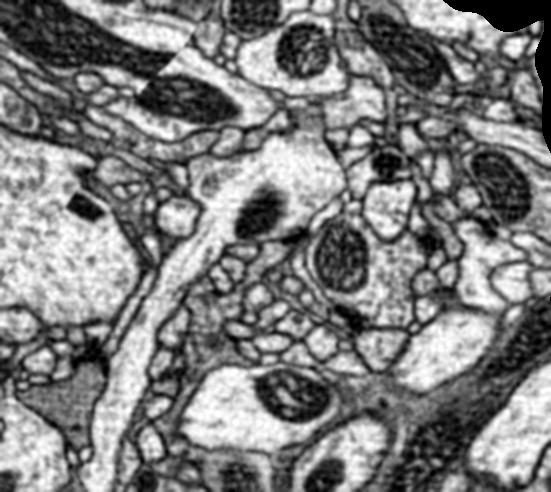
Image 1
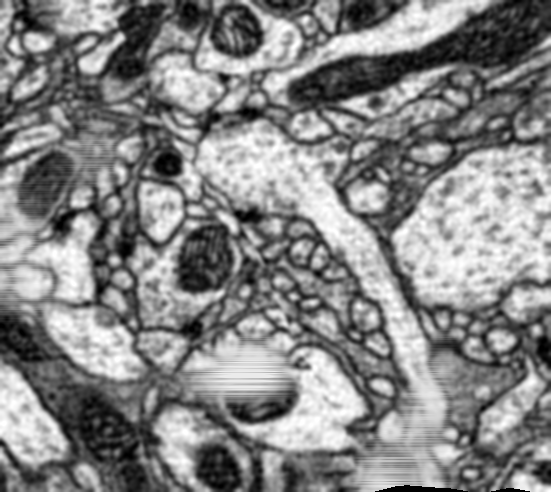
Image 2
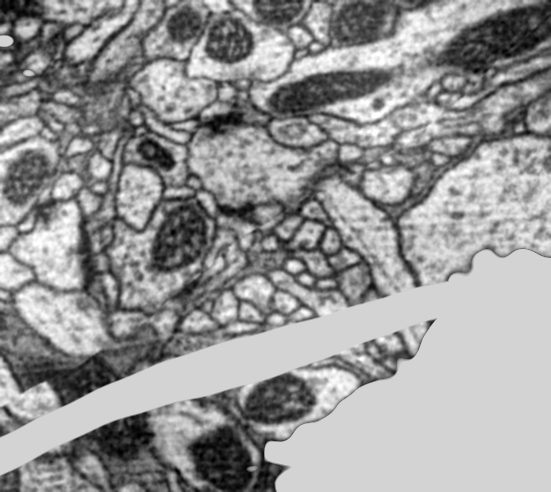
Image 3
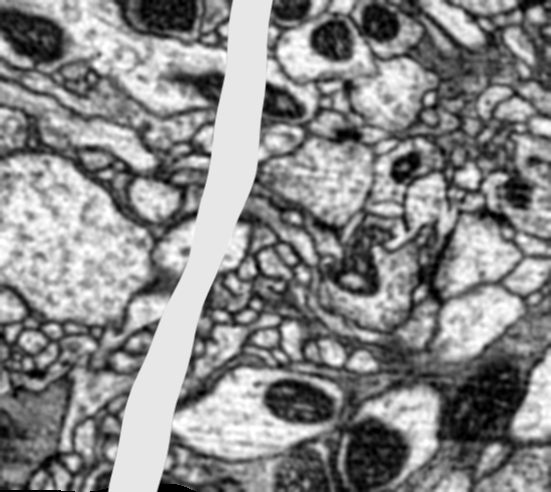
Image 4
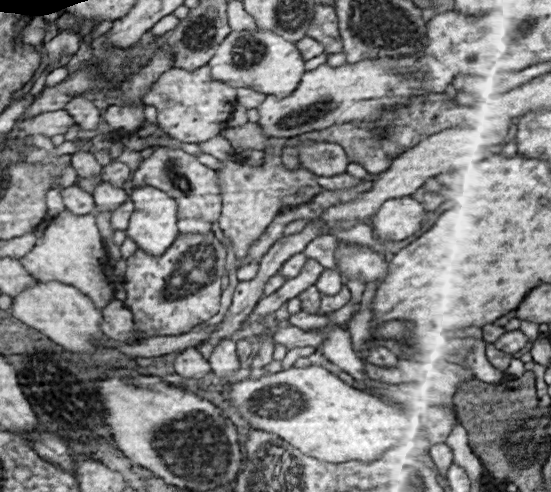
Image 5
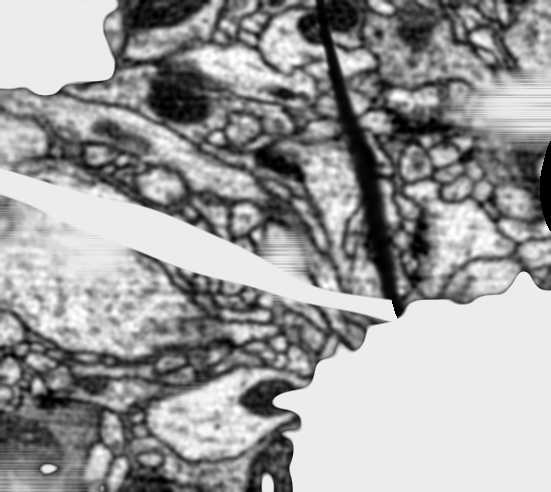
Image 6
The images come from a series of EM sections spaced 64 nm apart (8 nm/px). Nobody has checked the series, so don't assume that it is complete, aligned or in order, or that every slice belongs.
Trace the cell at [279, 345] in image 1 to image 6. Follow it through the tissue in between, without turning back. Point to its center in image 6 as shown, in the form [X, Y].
[80, 290]

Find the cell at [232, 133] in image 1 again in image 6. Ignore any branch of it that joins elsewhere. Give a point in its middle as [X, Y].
[243, 126]

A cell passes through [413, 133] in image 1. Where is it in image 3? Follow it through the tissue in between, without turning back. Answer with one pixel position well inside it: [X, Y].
[108, 141]

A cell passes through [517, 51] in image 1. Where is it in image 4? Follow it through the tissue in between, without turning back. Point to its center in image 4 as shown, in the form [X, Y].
[535, 14]

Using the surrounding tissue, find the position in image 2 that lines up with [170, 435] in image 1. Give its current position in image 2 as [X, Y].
[368, 413]

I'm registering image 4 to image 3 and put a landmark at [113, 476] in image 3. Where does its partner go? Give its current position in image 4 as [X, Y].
[463, 476]

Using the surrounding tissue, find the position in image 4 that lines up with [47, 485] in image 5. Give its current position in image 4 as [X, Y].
[508, 485]

